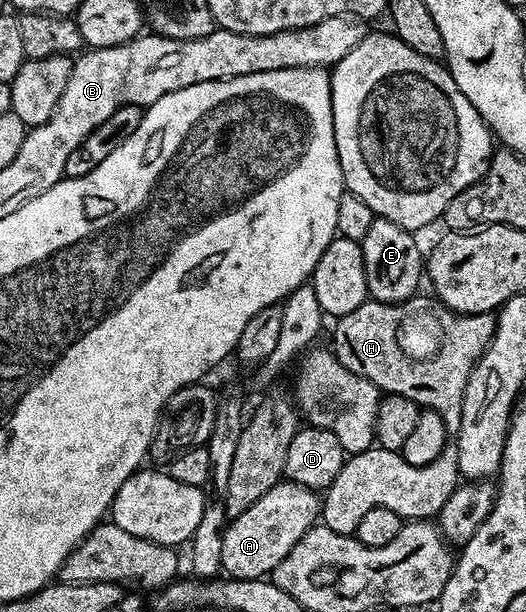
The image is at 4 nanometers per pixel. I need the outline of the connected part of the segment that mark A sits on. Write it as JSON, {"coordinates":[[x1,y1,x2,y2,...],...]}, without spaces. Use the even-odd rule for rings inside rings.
{"coordinates":[[283,479,272,486,264,498,248,506,244,514,227,523,221,540,221,569,236,580,257,580,271,575,274,568,288,558,292,546,319,523,321,510,322,502,315,489]]}

